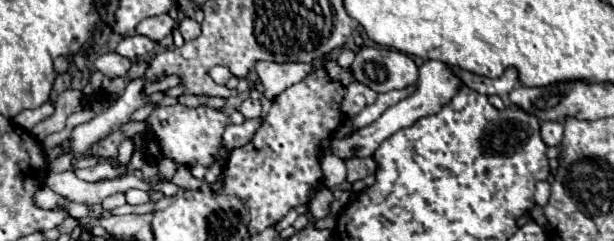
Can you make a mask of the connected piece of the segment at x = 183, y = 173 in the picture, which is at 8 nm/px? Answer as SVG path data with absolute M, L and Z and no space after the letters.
M180 166L178 168L178 172L176 172L176 186L184 188L184 190L198 190L202 184L202 180L196 180L190 174L190 168L188 166Z

